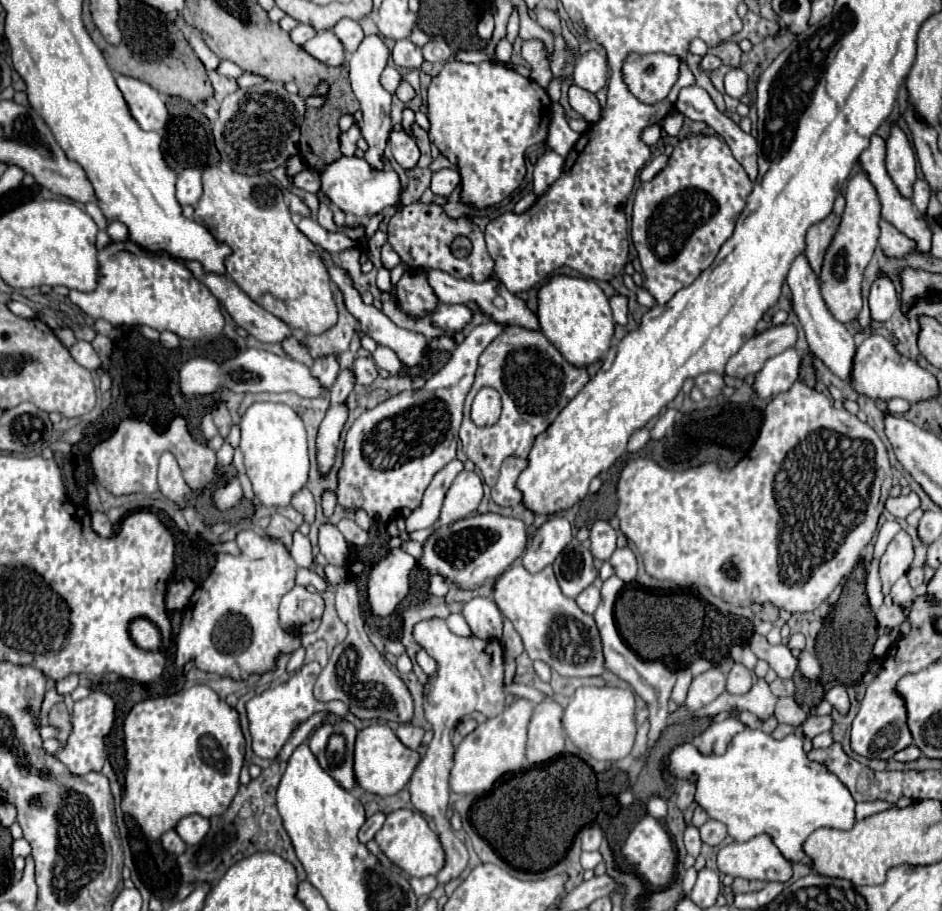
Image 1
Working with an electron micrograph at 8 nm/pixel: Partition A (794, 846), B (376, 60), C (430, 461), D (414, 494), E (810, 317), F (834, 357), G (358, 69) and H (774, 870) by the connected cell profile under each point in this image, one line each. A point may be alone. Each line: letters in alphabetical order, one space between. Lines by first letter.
A
B G
C D
E F
H

